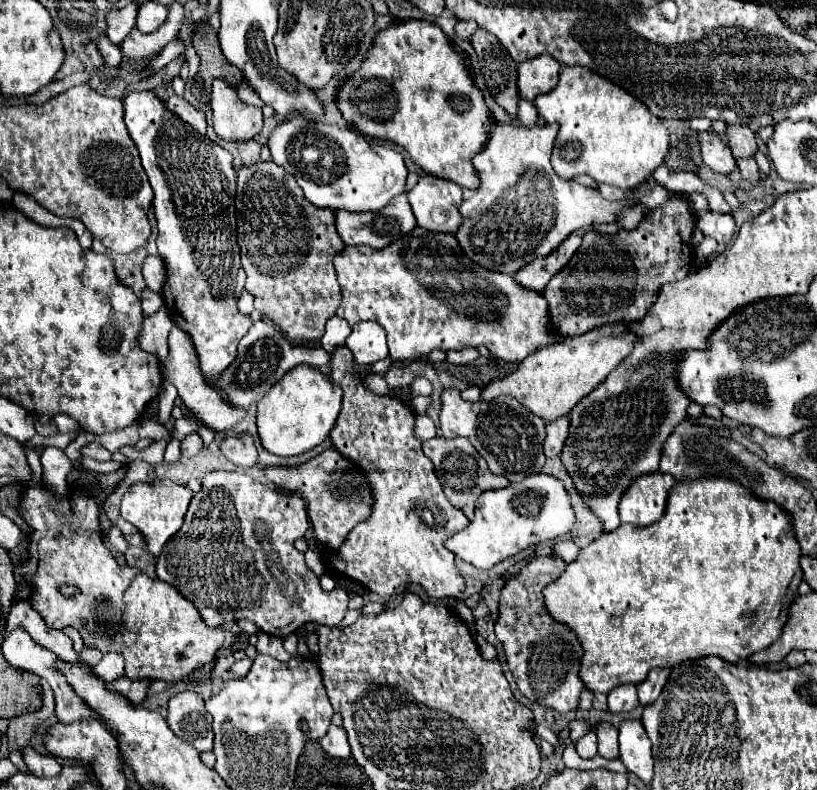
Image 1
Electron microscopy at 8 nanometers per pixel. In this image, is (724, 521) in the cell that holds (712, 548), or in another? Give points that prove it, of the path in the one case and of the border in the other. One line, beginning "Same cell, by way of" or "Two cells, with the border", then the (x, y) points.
Same cell, by way of (718, 540), (729, 540)

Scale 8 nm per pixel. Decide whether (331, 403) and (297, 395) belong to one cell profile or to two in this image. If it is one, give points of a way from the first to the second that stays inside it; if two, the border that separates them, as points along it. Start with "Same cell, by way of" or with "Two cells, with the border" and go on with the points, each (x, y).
Same cell, by way of (331, 407)

